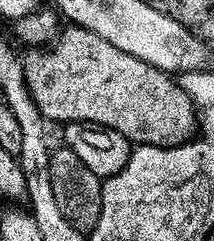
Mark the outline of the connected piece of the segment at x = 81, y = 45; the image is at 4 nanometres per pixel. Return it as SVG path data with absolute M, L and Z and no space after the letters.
M63 26L53 43L51 51L45 51L45 46L38 45L21 56L26 84L43 119L57 125L104 125L108 129L116 129L116 133L134 145L147 143L174 147L195 138L194 102L165 71L116 49L86 28Z

